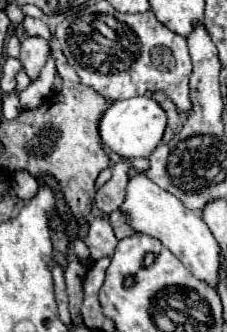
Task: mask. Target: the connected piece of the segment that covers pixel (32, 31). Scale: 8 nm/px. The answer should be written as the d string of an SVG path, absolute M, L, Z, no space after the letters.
M24 17L22 25L24 25L24 29L26 29L26 33L28 33L28 35L40 35L40 37L50 39L50 31L48 31L48 27L46 27L46 25L44 25L40 19Z

